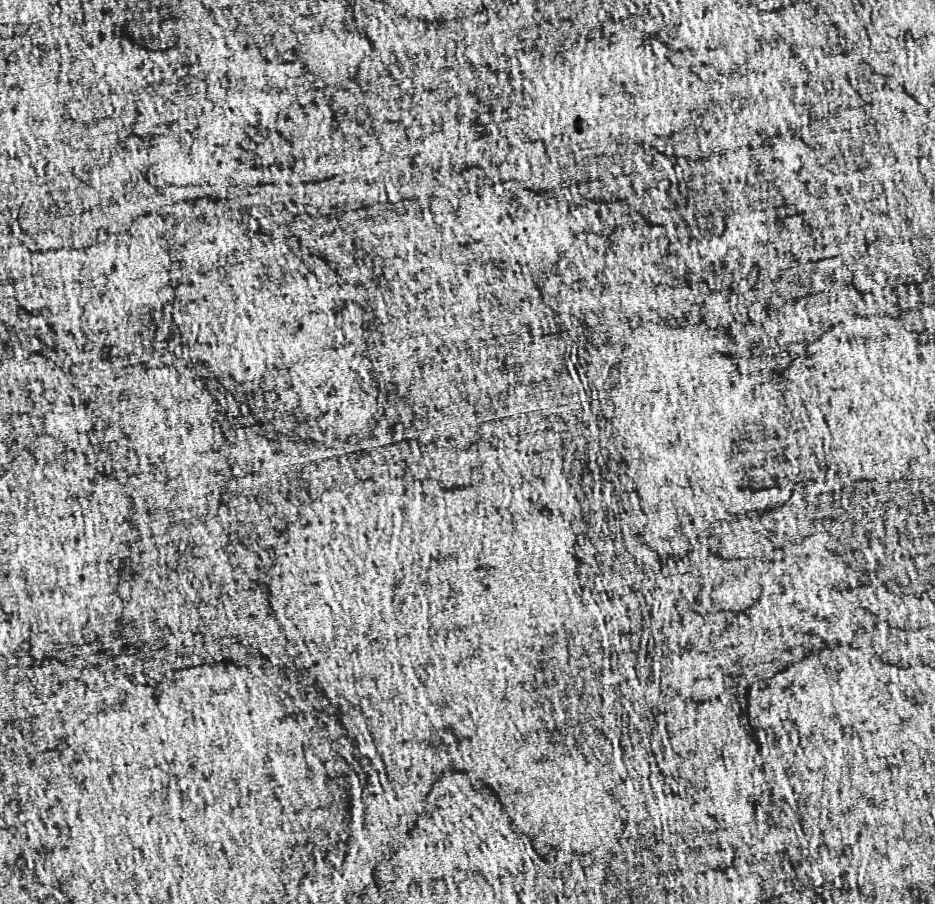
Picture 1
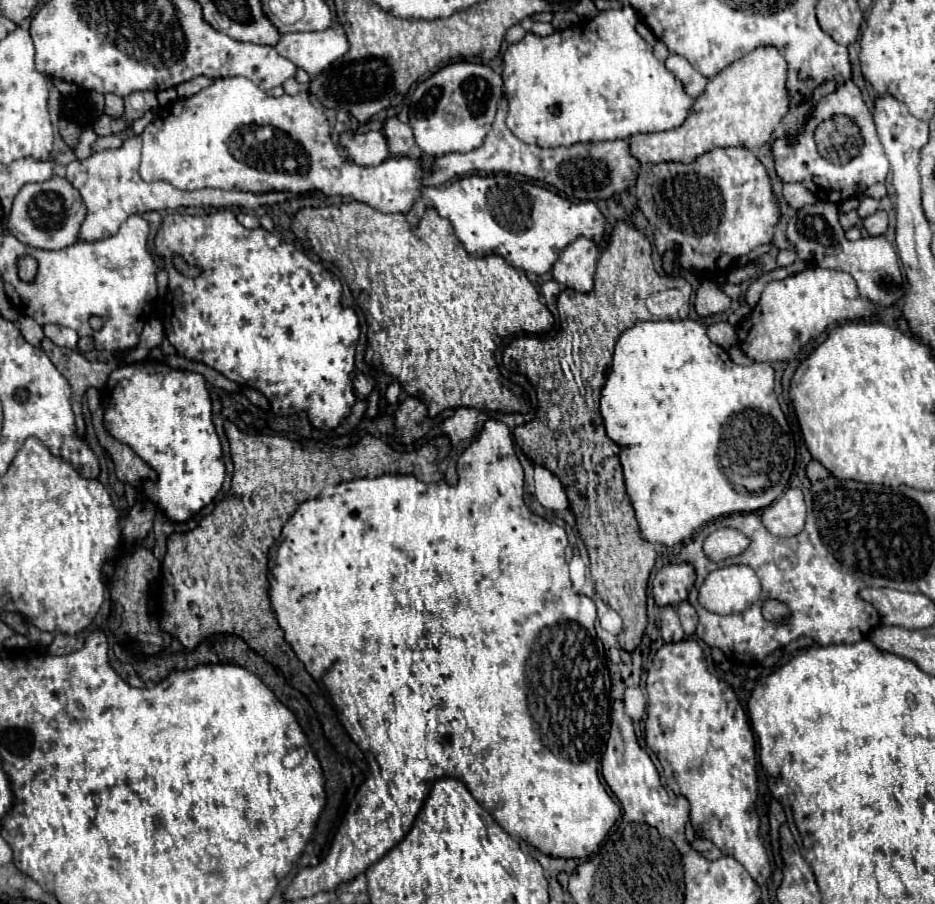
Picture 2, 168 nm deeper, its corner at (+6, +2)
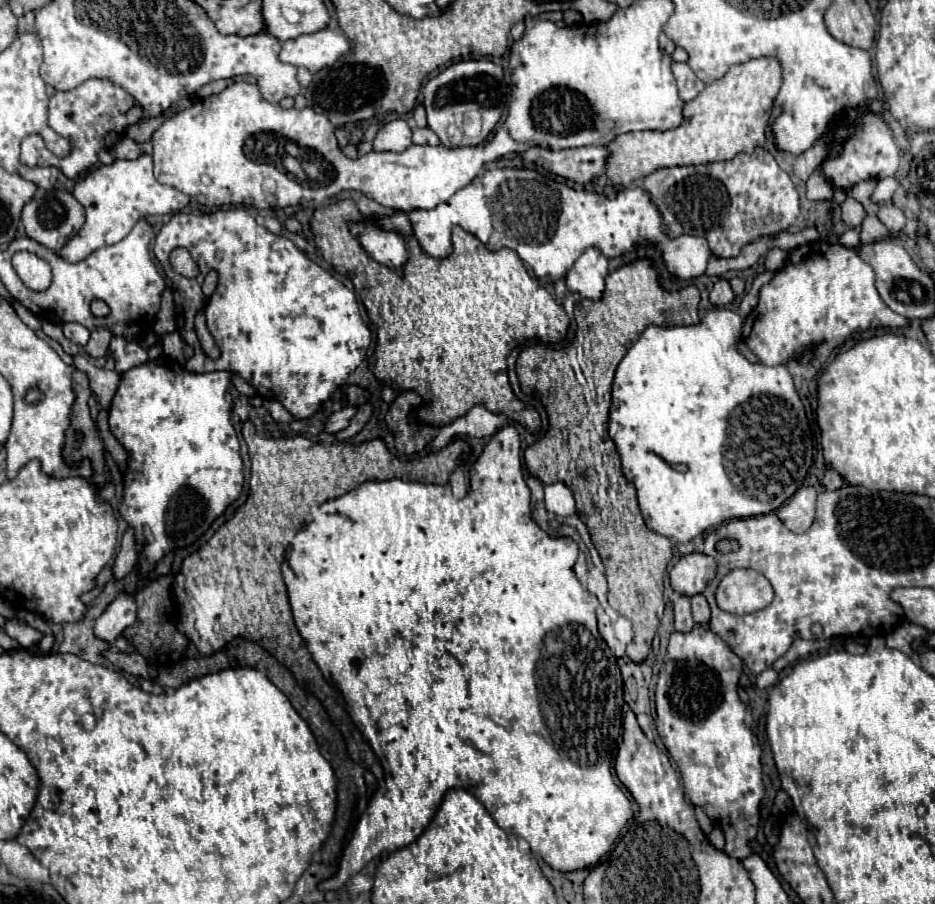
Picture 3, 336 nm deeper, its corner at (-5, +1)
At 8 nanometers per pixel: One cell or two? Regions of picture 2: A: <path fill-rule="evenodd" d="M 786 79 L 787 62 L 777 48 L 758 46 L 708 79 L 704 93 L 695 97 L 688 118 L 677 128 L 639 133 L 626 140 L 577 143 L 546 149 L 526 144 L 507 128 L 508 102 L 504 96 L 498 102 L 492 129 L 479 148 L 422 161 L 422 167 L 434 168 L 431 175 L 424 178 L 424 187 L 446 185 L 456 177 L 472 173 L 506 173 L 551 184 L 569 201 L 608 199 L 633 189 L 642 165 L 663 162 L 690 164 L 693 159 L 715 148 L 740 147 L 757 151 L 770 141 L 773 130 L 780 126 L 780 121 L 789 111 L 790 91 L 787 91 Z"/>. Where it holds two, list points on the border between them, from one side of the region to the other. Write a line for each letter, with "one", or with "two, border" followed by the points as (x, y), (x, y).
A: two, border (626, 140), (628, 151), (640, 166)

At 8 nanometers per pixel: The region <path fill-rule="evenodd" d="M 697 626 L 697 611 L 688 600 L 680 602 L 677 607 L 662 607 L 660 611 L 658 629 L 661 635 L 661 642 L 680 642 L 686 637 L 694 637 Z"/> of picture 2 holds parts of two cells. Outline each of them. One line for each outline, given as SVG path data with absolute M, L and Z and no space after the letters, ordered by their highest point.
M688 600L680 602L676 609L686 637L694 637L695 629L697 629L698 626L697 611L695 611L695 608Z
M662 607L658 629L661 635L661 642L680 642L686 639L686 634L685 631L683 631L683 627L681 627L676 607Z

